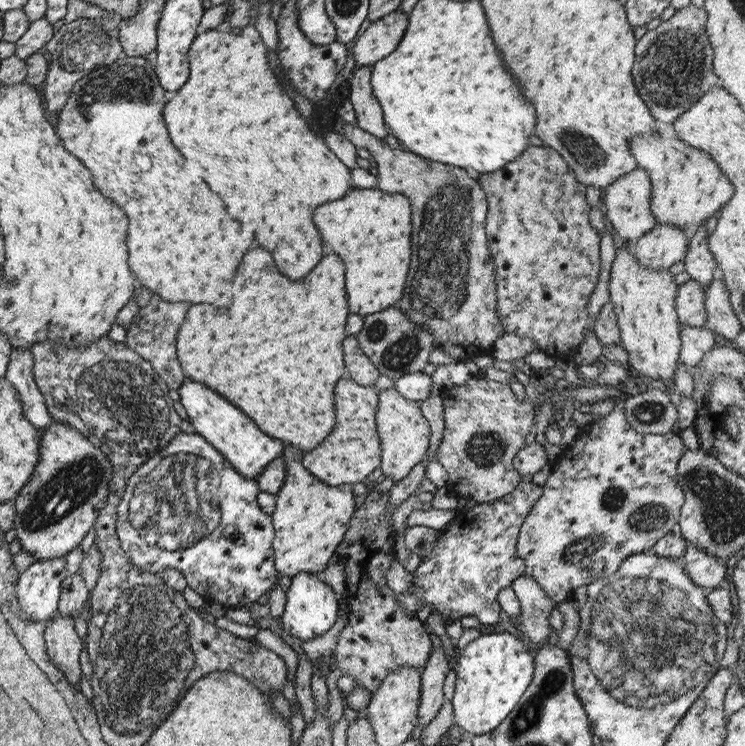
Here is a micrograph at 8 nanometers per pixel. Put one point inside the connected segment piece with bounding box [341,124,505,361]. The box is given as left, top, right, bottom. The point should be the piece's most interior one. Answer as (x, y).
(448, 209)

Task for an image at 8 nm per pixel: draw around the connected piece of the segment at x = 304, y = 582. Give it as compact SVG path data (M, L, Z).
M299 572L290 580L286 591L286 601L281 616L283 630L300 644L307 642L315 636L321 636L333 626L338 612L336 595L325 582L317 579L315 574Z

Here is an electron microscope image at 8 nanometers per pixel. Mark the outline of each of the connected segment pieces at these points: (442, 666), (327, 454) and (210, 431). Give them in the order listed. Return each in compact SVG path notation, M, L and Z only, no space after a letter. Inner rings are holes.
M439 647L431 650L429 657L421 668L421 694L417 705L417 724L425 727L437 714L443 697L443 680L448 670L452 667L452 661L443 655Z
M348 378L335 384L335 423L317 448L301 456L301 464L329 487L361 483L381 462L381 444L374 422L378 394L373 387L358 386Z
M185 380L174 396L179 398L181 406L185 409L187 421L193 426L193 432L205 438L217 452L221 452L231 464L231 468L237 470L237 474L241 474L243 478L255 480L271 460L281 456L284 443L277 438L261 434L253 426L253 422L249 422L249 418L245 418L239 410L235 410L221 396L213 394L209 388Z

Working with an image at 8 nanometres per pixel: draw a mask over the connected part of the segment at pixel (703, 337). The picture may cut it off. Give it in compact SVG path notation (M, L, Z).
M680 324L680 352L681 364L688 369L697 366L700 359L713 348L715 340L713 332L703 327L691 327Z

